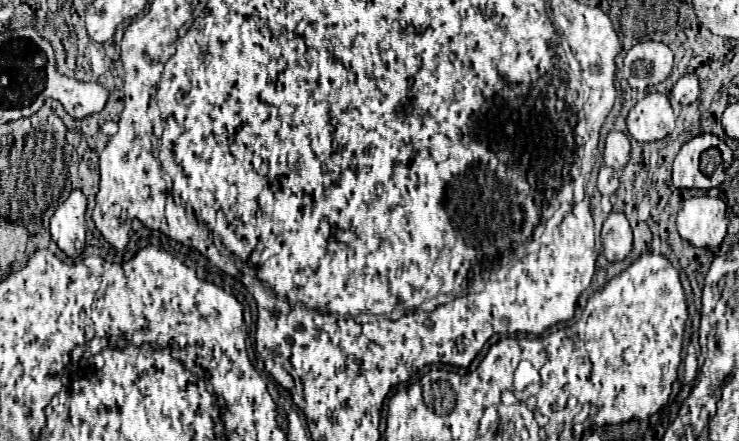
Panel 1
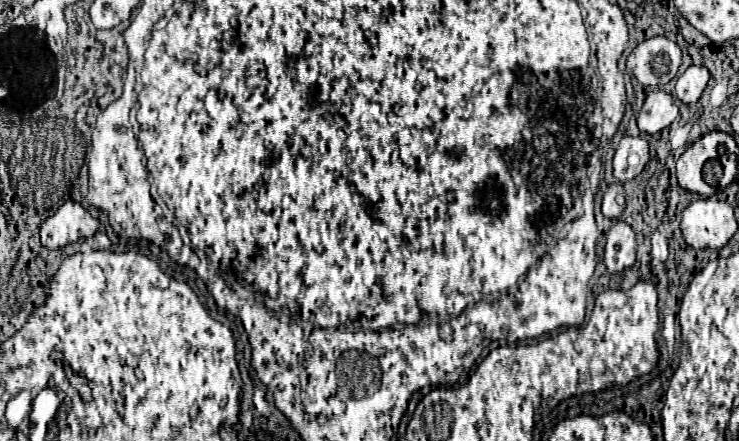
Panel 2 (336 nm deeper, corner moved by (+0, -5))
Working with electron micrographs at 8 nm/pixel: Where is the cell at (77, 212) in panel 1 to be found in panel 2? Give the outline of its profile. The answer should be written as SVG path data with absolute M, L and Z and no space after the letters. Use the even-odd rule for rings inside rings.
M66 201L40 227L42 245L48 249L62 249L78 239L88 239L96 233L98 219L94 219L80 203Z

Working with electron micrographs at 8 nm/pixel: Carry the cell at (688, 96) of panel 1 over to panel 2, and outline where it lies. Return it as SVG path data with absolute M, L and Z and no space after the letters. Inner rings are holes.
M696 65L688 67L684 75L680 75L676 81L676 97L686 105L698 103L708 79L710 79L710 73L706 67L696 67Z

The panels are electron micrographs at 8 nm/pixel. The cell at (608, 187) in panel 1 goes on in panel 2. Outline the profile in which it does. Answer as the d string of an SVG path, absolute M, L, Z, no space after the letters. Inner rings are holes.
M614 183L614 185L610 185L606 189L604 199L602 199L602 213L604 213L604 217L608 217L608 219L620 217L620 213L624 211L622 195L624 195L624 189L622 189L620 183Z

